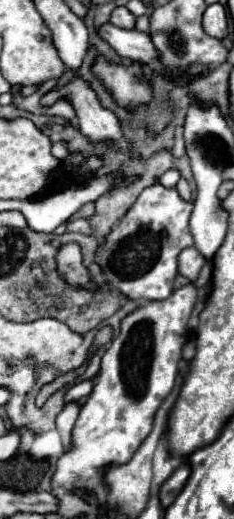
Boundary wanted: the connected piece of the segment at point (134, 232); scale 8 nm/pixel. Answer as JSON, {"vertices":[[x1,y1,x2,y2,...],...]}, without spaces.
{"vertices":[[162,184,146,188,96,254,106,282,132,300,166,300,174,290,174,278,178,274,176,258,180,250,194,244,188,230,192,208,194,204,184,202,176,188,164,188]]}

